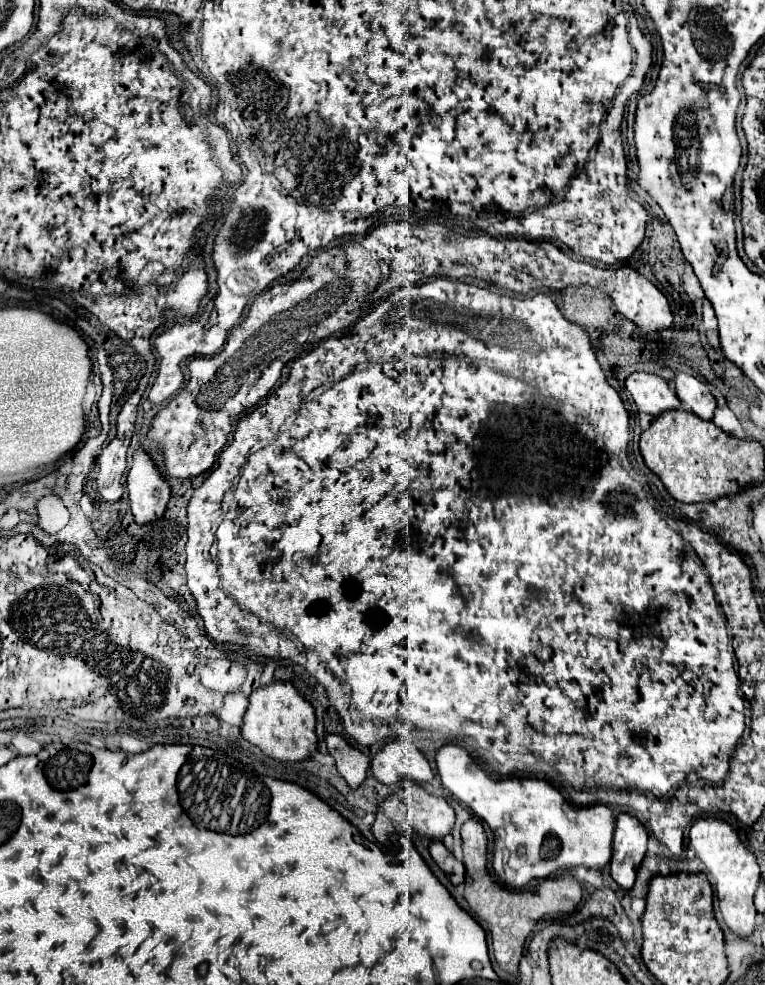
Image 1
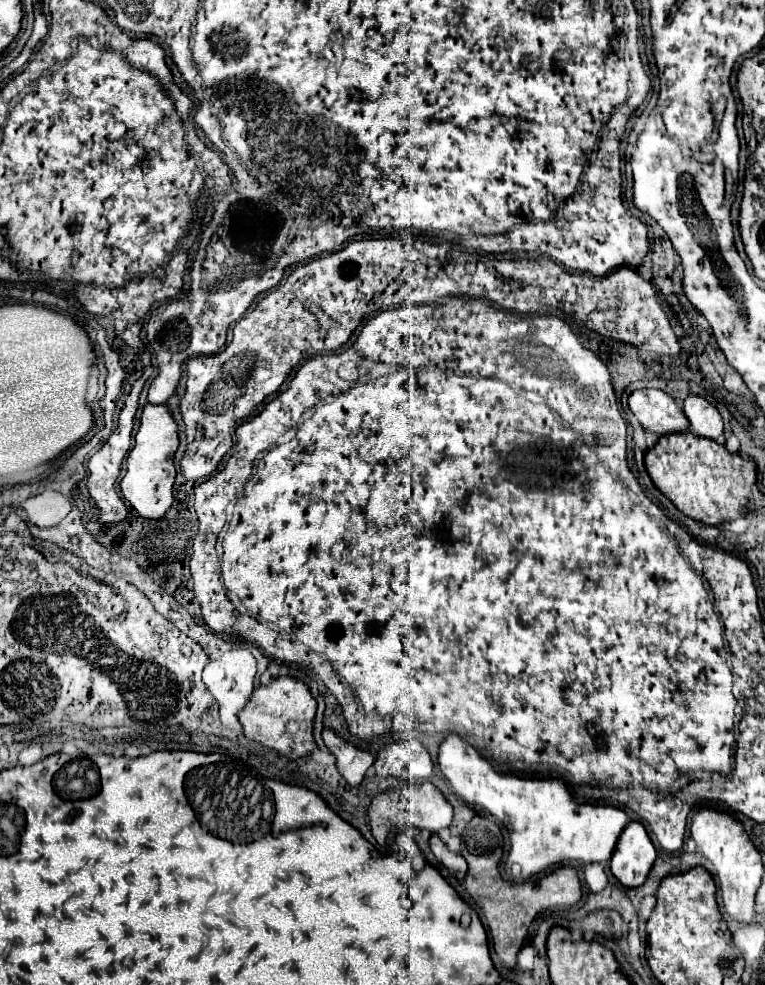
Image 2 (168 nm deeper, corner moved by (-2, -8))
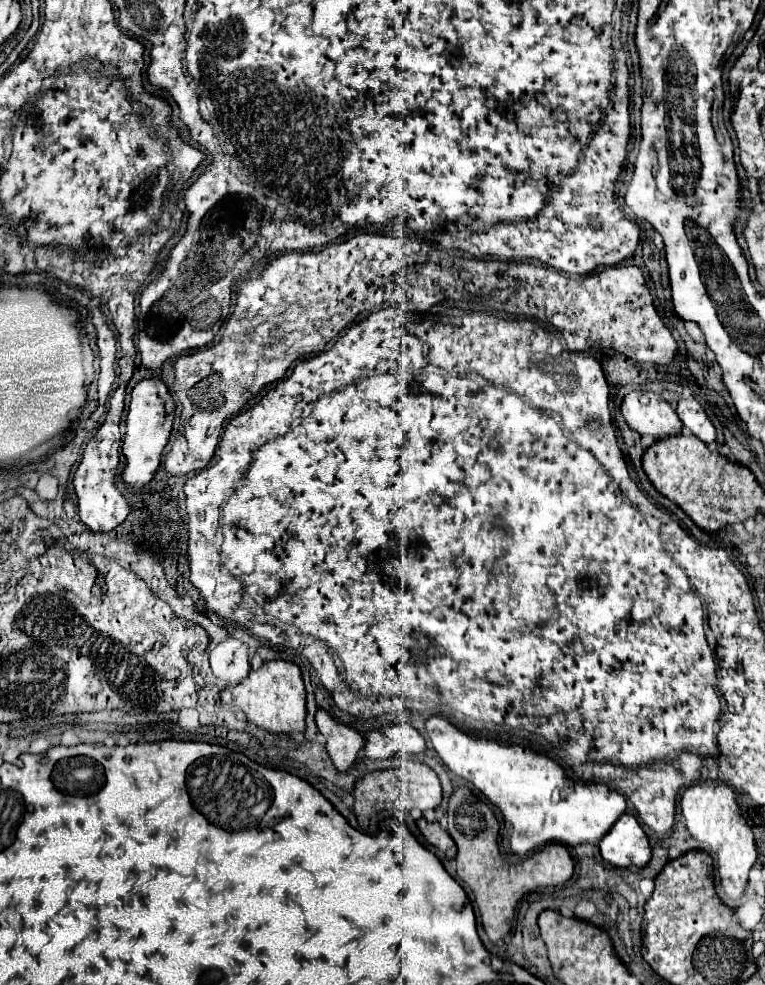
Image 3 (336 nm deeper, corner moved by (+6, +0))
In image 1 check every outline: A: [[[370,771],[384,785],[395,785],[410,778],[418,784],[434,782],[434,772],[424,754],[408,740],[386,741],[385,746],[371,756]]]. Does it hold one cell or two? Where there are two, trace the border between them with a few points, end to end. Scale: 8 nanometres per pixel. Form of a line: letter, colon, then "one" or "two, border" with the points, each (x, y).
A: one

